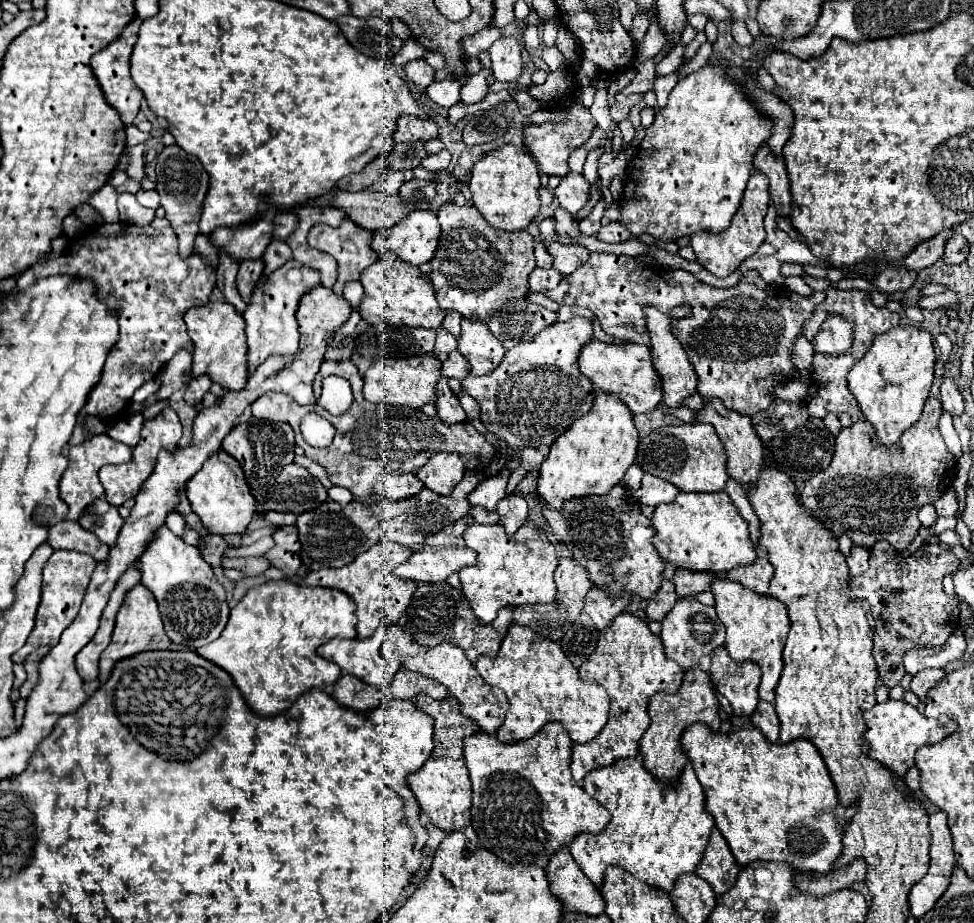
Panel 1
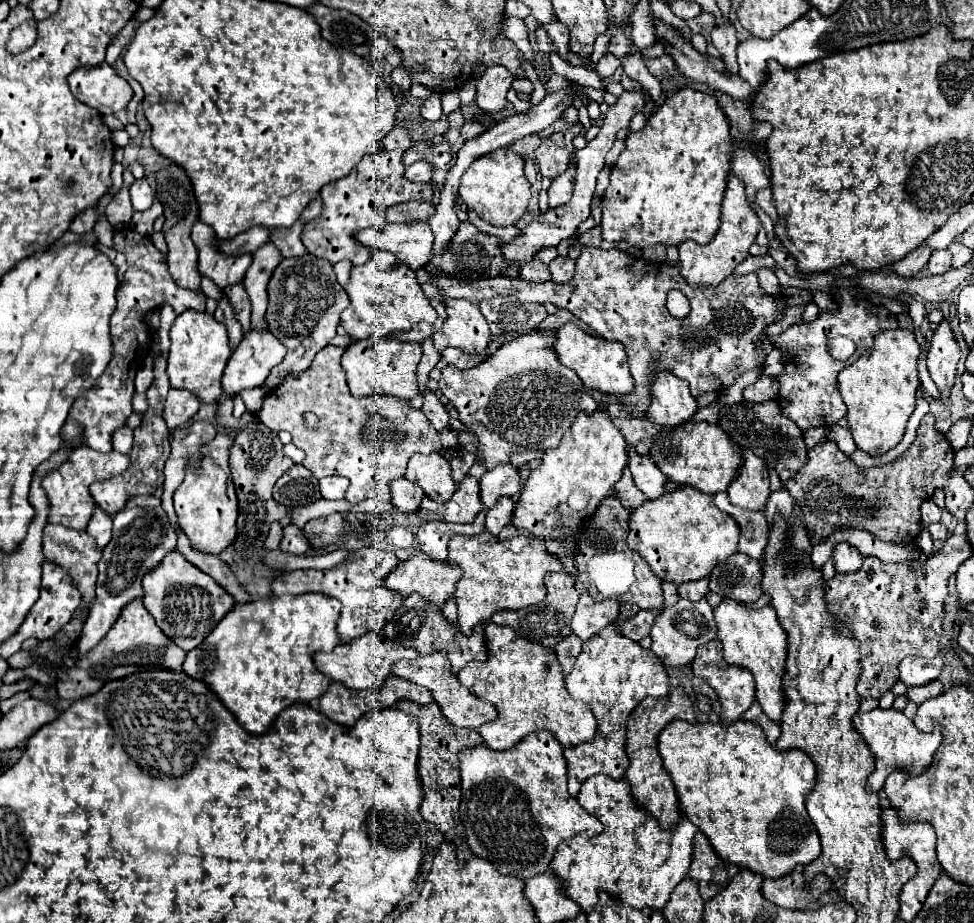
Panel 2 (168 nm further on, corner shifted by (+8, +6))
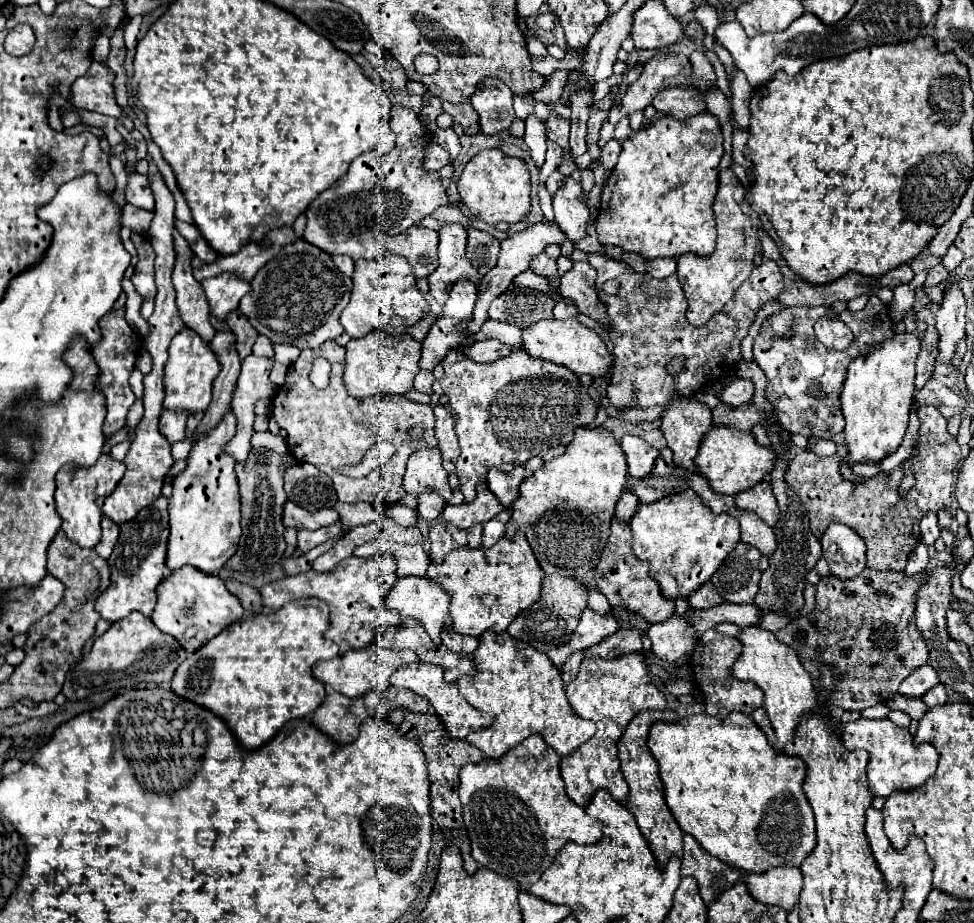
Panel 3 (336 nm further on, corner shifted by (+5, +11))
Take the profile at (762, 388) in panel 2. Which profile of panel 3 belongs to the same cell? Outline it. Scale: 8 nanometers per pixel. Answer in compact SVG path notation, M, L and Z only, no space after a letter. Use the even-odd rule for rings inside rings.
M736 378L732 386L726 386L720 390L720 402L730 404L730 406L742 406L748 404L754 396L754 384L744 378Z

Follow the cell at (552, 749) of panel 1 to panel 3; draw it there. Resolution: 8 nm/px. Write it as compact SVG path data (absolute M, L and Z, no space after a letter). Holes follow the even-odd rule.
M540 736L526 738L510 752L506 752L500 760L484 758L478 764L464 766L464 770L460 770L458 794L464 806L464 824L472 842L472 858L482 868L516 880L522 888L530 886L544 874L544 870L552 864L554 856L564 848L566 842L590 846L602 838L602 824L590 818L584 808L576 806L568 798L564 780L560 776L560 756L548 748Z

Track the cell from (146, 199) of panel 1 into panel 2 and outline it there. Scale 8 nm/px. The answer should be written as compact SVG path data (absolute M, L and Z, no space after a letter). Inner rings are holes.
M137 179L129 187L129 195L131 195L131 203L135 211L145 211L153 205L153 191L145 179Z

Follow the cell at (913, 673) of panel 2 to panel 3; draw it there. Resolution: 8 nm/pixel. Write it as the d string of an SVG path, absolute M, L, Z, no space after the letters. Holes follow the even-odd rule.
M924 664L924 666L916 668L914 674L910 674L908 678L904 678L904 682L900 684L898 694L908 696L908 698L922 698L936 684L938 684L936 670L932 666L928 666L928 664Z

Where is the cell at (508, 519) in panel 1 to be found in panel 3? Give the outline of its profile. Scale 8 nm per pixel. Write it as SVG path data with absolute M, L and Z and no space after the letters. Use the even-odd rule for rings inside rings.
M504 508L496 518L488 520L484 524L484 534L482 534L482 548L490 548L494 546L502 536L504 536L504 528L506 528L506 522L510 520L510 508Z

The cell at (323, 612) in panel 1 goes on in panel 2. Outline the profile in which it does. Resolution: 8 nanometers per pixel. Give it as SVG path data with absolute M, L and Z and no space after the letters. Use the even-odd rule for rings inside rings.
M267 595L255 601L237 603L209 637L187 653L183 671L203 679L251 733L263 733L273 719L293 703L319 699L331 679L313 665L315 651L331 651L339 643L337 615L341 603L329 595Z

